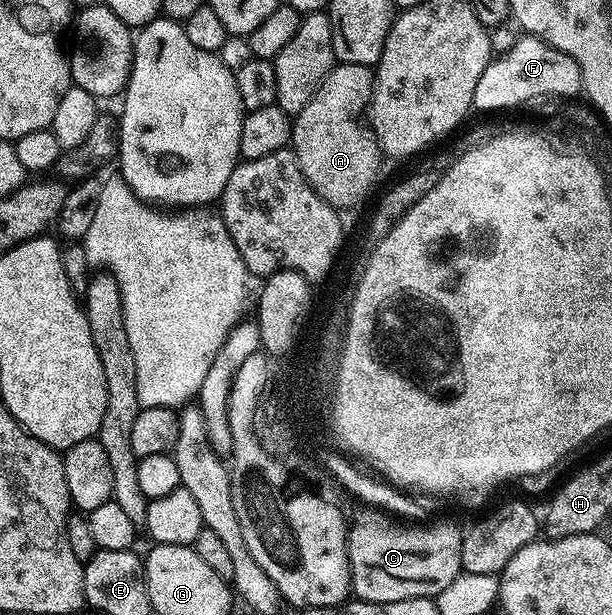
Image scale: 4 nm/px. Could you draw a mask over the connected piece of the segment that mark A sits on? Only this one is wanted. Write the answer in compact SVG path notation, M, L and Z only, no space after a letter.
M337 63L320 82L314 97L294 117L290 150L304 179L329 205L352 207L372 187L380 171L382 152L365 118L372 102L374 71L366 65Z

